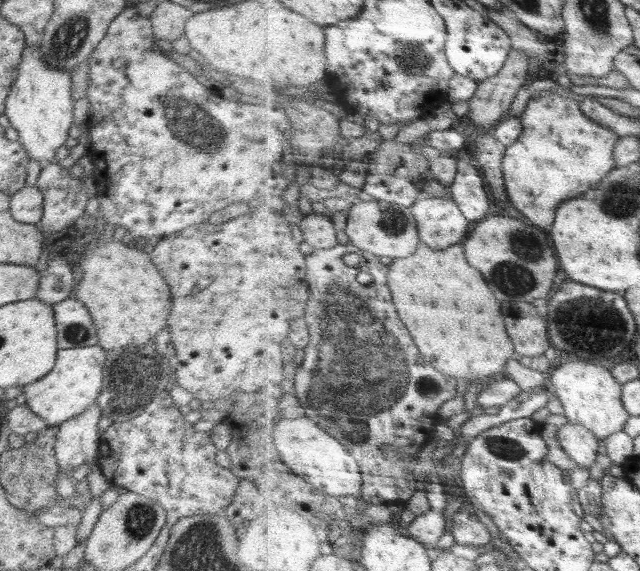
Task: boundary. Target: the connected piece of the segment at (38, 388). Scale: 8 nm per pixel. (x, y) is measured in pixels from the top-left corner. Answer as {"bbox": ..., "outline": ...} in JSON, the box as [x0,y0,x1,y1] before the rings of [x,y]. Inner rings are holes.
{"bbox":[23,345,106,426],"outline":[[[99,345],[77,346],[57,352],[53,370],[41,380],[23,387],[26,405],[45,420],[47,426],[58,426],[83,413],[99,397],[103,385],[106,351]]]}

